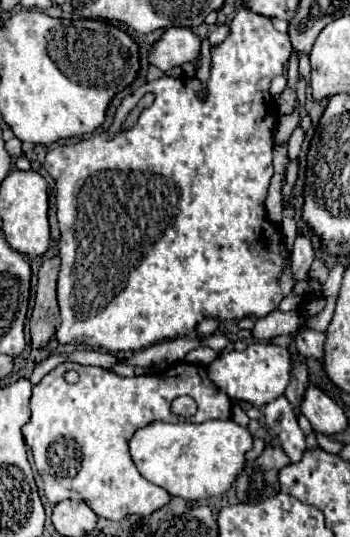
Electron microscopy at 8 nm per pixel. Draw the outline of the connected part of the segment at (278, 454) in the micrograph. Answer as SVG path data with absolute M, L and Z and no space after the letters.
M265 447L253 461L253 467L245 467L237 477L237 499L243 503L259 503L277 495L277 473L289 463L291 461L281 447Z

